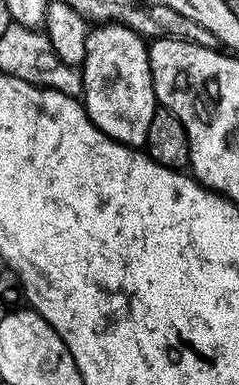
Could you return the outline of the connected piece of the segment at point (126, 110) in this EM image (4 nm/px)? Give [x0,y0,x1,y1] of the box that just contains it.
[81,23,156,148]

